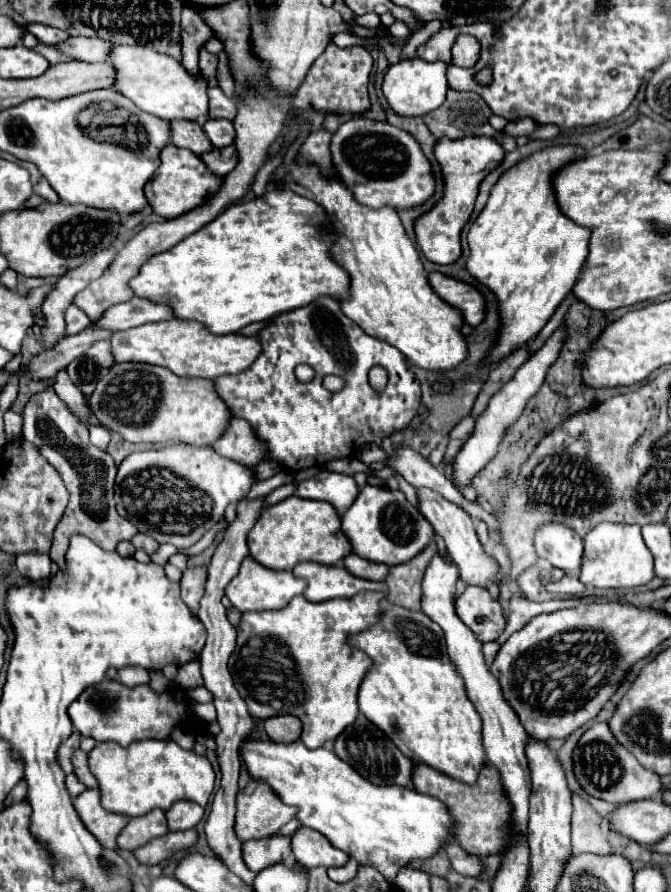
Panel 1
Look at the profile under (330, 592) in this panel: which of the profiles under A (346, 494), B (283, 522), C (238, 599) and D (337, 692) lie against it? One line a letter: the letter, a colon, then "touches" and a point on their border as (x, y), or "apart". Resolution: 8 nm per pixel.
A: apart
B: touches (315, 561)
C: touches (302, 578)
D: touches (343, 597)

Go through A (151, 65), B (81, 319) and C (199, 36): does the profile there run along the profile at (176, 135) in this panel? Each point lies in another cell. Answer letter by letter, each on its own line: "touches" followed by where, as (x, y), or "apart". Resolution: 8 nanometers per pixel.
A: touches (186, 119)
B: apart
C: apart

